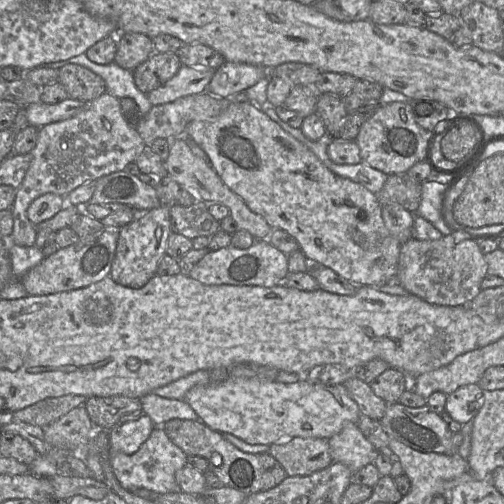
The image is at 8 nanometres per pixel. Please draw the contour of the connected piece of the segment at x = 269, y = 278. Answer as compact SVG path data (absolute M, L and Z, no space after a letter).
M256 240L246 249L232 246L209 251L191 270L189 276L204 285L246 285L273 287L284 284L288 270L288 255L267 240Z

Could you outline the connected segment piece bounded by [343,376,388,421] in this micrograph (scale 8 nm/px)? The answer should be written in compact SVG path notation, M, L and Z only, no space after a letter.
M352 376L346 380L343 385L349 396L358 405L362 415L366 415L378 421L384 416L388 404L383 399L376 396L369 384Z

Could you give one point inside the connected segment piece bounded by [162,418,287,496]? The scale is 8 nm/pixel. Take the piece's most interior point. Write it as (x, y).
(250, 473)

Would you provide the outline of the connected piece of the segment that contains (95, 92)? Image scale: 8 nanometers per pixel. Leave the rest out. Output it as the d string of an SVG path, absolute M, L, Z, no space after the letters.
M66 64L59 69L57 81L72 99L89 103L106 93L105 81L90 69L78 64Z

